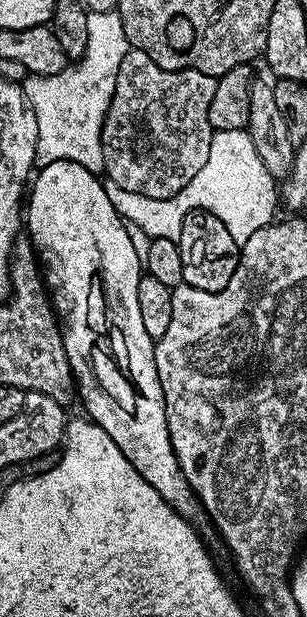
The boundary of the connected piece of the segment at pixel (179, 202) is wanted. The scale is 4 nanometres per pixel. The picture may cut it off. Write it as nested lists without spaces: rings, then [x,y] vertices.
[[[247,129],[238,131],[215,131],[210,143],[210,155],[203,165],[202,171],[182,187],[172,197],[166,199],[150,199],[146,195],[138,195],[134,191],[126,191],[126,187],[118,187],[118,183],[104,181],[106,195],[110,195],[110,203],[114,203],[114,211],[124,220],[130,220],[150,238],[161,237],[179,242],[182,223],[189,213],[203,211],[223,223],[226,231],[234,235],[238,243],[243,243],[262,227],[273,224],[278,209],[278,181],[266,171],[262,159],[258,159],[258,151],[254,151],[254,143]]]

